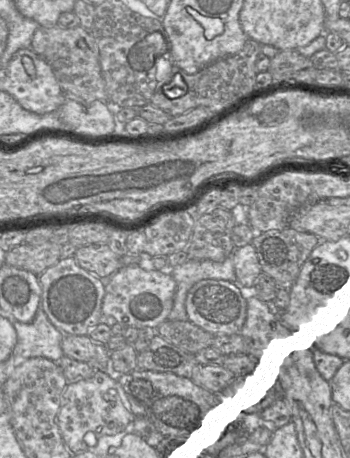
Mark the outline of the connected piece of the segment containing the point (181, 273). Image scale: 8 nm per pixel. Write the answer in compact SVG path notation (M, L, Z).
M233 255L221 262L188 259L185 263L172 268L172 276L176 282L176 292L168 318L186 321L188 320L186 297L195 283L203 279L236 282Z

